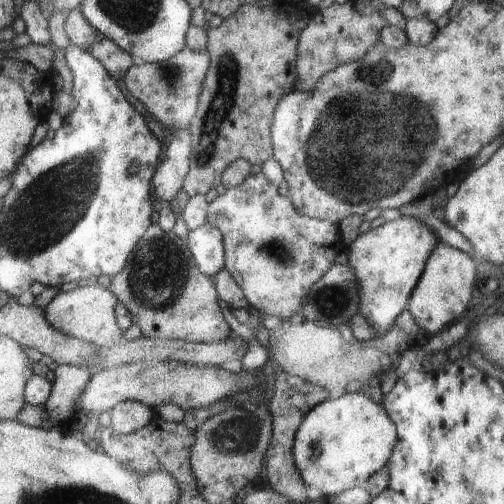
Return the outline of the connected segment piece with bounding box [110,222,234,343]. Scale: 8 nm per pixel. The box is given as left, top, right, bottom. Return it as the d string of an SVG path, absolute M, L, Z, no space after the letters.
M159 222L150 227L128 266L112 278L110 289L132 314L132 324L142 328L145 338L216 343L234 335L220 311L215 277L202 272L188 240L166 232Z

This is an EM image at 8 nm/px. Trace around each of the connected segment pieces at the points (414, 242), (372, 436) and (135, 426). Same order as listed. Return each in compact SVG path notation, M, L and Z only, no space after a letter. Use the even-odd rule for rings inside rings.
M401 216L358 235L347 248L348 265L353 268L359 284L359 313L365 316L377 336L384 336L400 312L408 308L408 298L426 270L434 244L436 238L429 226L414 217Z
M342 394L336 400L321 402L303 420L295 436L293 459L304 484L310 488L318 488L324 499L364 486L372 474L387 466L395 447L398 446L398 430L394 421L365 394Z
M145 402L120 403L112 412L112 427L118 433L132 434L148 426L156 409Z

